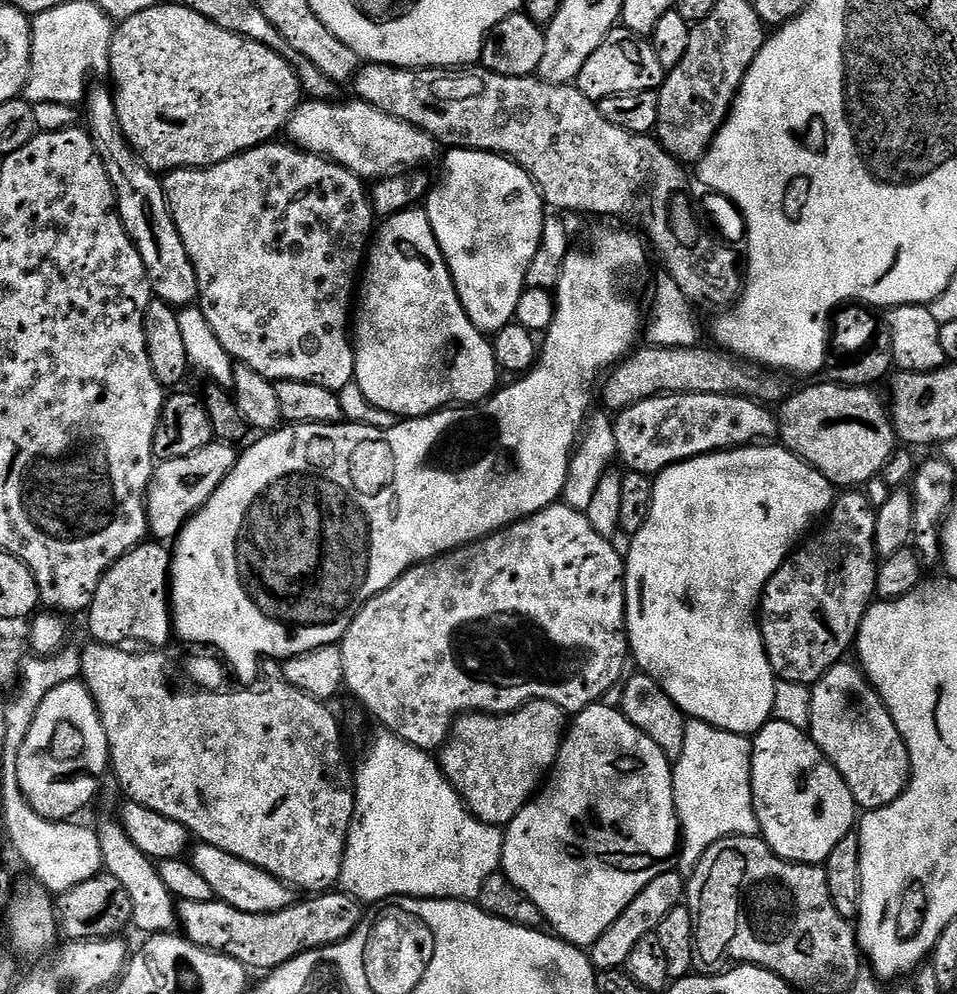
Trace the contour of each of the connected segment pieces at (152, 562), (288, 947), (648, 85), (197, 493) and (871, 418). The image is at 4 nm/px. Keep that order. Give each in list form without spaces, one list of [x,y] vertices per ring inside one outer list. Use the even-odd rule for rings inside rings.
[[[145,542],[132,548],[122,558],[114,561],[98,582],[94,598],[86,613],[88,632],[97,644],[127,645],[127,640],[137,640],[140,646],[151,646],[160,650],[168,639],[173,639],[174,629],[170,619],[170,552],[163,543]]]
[[[329,890],[313,895],[311,898],[300,899],[297,899],[289,908],[270,914],[246,914],[246,910],[234,910],[234,906],[215,898],[201,904],[181,900],[176,905],[176,919],[179,931],[194,946],[202,946],[211,952],[234,958],[249,970],[261,968],[261,973],[267,974],[273,968],[290,962],[298,954],[342,942],[350,934],[354,934],[354,930],[360,925],[362,905],[359,900],[347,896],[343,890]]]
[[[623,26],[612,29],[612,33],[586,58],[586,66],[582,66],[582,74],[578,74],[575,86],[586,98],[602,101],[618,94],[634,94],[635,92],[656,92],[664,83],[666,70],[662,62],[658,62],[658,54],[654,54],[651,43],[643,36],[636,36]]]
[[[213,442],[202,450],[194,450],[194,454],[186,454],[186,458],[161,460],[153,467],[144,508],[148,512],[148,531],[157,541],[175,541],[184,525],[199,512],[214,490],[218,490],[226,474],[236,465],[238,452],[232,448],[235,447],[228,442]]]
[[[812,384],[801,392],[793,391],[778,408],[778,440],[783,447],[799,460],[804,460],[814,470],[823,474],[840,490],[856,490],[867,480],[881,475],[886,462],[897,451],[898,441],[892,425],[889,409],[880,401],[880,396],[871,387],[851,388],[845,384]]]

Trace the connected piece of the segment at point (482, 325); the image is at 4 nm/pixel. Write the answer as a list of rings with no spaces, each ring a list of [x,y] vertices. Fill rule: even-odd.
[[[452,148],[449,153],[449,156],[444,160],[444,173],[441,174],[440,181],[433,188],[431,185],[430,191],[427,193],[426,211],[430,218],[430,226],[434,230],[434,238],[438,238],[438,246],[442,250],[444,261],[450,270],[452,281],[456,287],[456,293],[470,318],[470,322],[474,322],[474,326],[480,332],[495,334],[498,330],[502,330],[502,326],[515,321],[518,298],[522,298],[526,287],[524,283],[526,270],[530,270],[530,262],[534,262],[534,254],[538,254],[538,242],[543,234],[544,219],[546,217],[544,197],[540,195],[540,191],[536,189],[536,183],[528,177],[526,170],[519,168],[507,156],[500,156],[496,152],[475,152],[473,148]]]

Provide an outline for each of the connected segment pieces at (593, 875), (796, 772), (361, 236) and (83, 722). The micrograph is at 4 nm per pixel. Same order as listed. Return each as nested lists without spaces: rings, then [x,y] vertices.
[[[597,702],[571,717],[564,738],[560,741],[558,758],[547,773],[542,787],[503,829],[504,849],[500,859],[504,875],[510,878],[510,882],[514,882],[514,886],[518,886],[518,890],[522,890],[522,894],[526,894],[526,898],[530,898],[530,902],[534,902],[534,906],[538,906],[538,910],[542,910],[547,927],[561,940],[578,948],[591,949],[592,944],[598,942],[598,938],[602,938],[602,934],[606,934],[606,930],[610,930],[614,922],[618,922],[618,914],[622,914],[622,910],[626,910],[626,906],[630,906],[630,902],[638,898],[638,890],[642,890],[646,882],[658,878],[658,874],[666,871],[665,865],[660,863],[677,855],[678,821],[672,789],[672,769],[668,756],[662,754],[662,750],[658,750],[658,746],[654,746],[654,742],[650,742],[650,738],[646,738],[646,734],[642,734],[638,726],[631,724],[619,707],[611,708],[603,702]]]
[[[771,719],[760,727],[760,731],[751,737],[752,741],[752,801],[756,817],[760,823],[762,839],[778,858],[795,864],[814,864],[822,866],[830,858],[834,846],[842,838],[853,835],[858,824],[858,805],[850,786],[838,774],[838,770],[822,754],[822,750],[813,742],[811,735],[790,722]]]
[[[288,142],[280,143],[260,144],[256,148],[251,148],[249,152],[243,152],[209,168],[177,168],[176,171],[169,172],[163,177],[164,197],[168,199],[168,209],[178,226],[182,246],[186,246],[186,254],[194,266],[200,291],[198,306],[202,314],[206,314],[206,322],[210,322],[214,334],[218,334],[218,342],[222,342],[222,346],[233,361],[236,364],[250,366],[250,370],[258,370],[258,374],[273,382],[281,380],[310,382],[314,386],[326,386],[331,392],[339,394],[346,385],[356,379],[356,353],[353,341],[350,339],[350,313],[354,308],[358,277],[366,260],[366,245],[374,232],[374,227],[372,228],[374,213],[365,185],[359,176],[348,172],[333,160],[304,152]]]
[[[65,680],[63,684],[54,686],[54,690],[50,690],[50,694],[42,698],[34,714],[30,734],[26,734],[18,754],[16,781],[28,805],[47,820],[71,821],[75,812],[82,811],[95,798],[96,791],[100,788],[96,779],[103,772],[107,773],[109,768],[106,730],[102,730],[102,718],[98,714],[94,698],[88,693],[88,687],[80,680]]]

